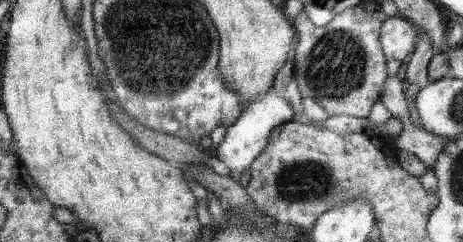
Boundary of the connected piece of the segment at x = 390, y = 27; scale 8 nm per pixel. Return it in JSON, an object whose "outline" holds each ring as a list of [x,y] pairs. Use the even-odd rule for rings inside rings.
{"outline":[[[386,17],[379,29],[378,41],[386,60],[402,62],[413,52],[417,37],[415,26],[400,17]]]}

